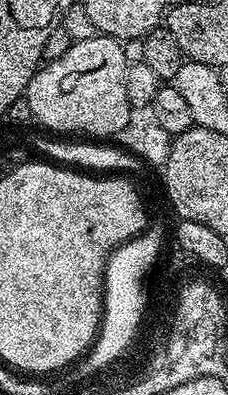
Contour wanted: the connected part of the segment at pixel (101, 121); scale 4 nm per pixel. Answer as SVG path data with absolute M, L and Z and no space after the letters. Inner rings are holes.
M98 34L88 41L73 42L61 58L46 61L31 84L30 100L35 114L56 132L60 129L68 134L80 132L83 138L118 137L133 111L125 94L129 57L123 48L113 37Z

